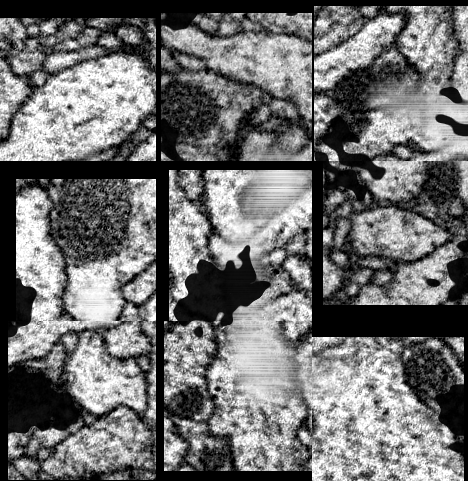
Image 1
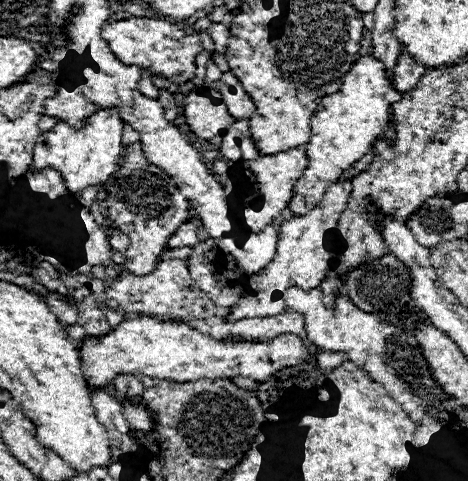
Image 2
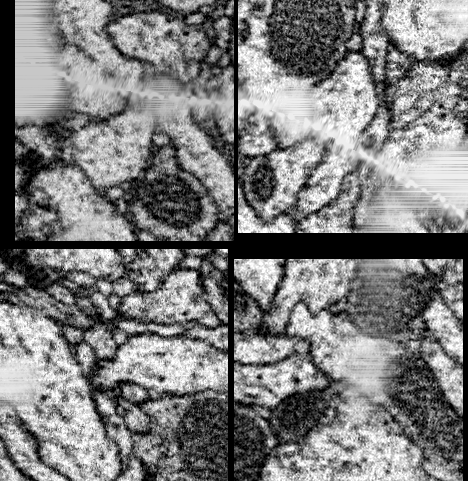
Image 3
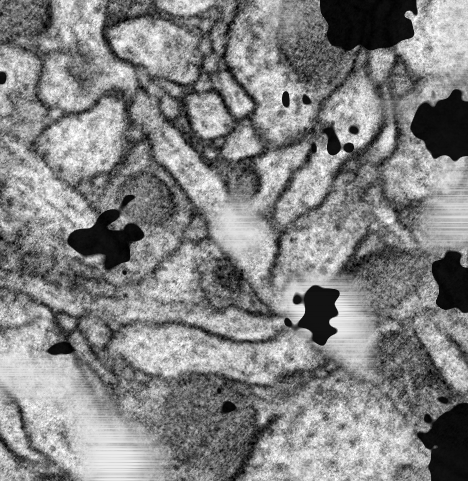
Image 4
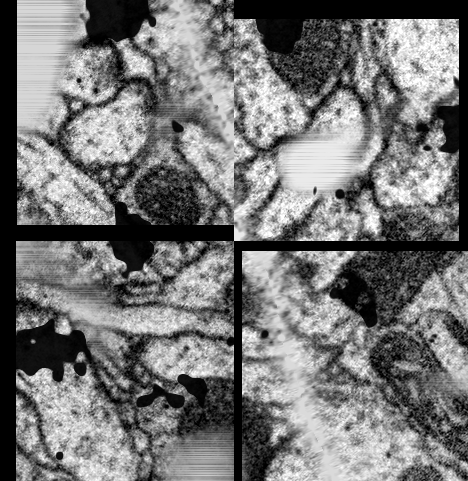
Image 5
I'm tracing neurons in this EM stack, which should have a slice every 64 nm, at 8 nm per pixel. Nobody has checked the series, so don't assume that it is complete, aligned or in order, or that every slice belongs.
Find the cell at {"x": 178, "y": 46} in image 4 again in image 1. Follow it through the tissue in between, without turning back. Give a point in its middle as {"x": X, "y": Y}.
{"x": 403, "y": 236}

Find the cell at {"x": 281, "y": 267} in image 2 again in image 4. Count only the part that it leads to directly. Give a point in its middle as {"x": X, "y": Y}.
{"x": 316, "y": 247}

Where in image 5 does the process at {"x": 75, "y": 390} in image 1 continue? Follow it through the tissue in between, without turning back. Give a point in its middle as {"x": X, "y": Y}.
{"x": 115, "y": 134}

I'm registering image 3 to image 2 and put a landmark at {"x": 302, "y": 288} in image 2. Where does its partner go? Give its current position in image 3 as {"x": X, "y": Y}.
{"x": 309, "y": 311}

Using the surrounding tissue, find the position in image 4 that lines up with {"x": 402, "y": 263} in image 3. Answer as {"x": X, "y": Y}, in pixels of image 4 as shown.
{"x": 395, "y": 241}

